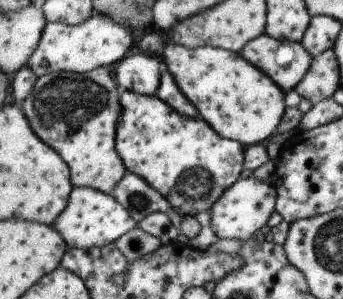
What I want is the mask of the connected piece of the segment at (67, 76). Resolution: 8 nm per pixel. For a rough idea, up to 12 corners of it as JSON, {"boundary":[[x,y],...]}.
{"boundary":[[106,66],[41,76],[22,110],[70,164],[111,194],[121,87]]}

